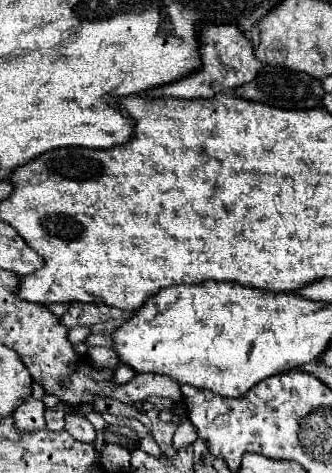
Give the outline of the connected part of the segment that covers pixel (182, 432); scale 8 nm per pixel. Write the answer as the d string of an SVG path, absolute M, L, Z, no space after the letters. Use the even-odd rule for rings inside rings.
M182 419L182 423L176 427L176 433L174 433L174 447L180 449L184 445L190 445L198 439L196 435L196 429L192 427L192 423L188 419Z

